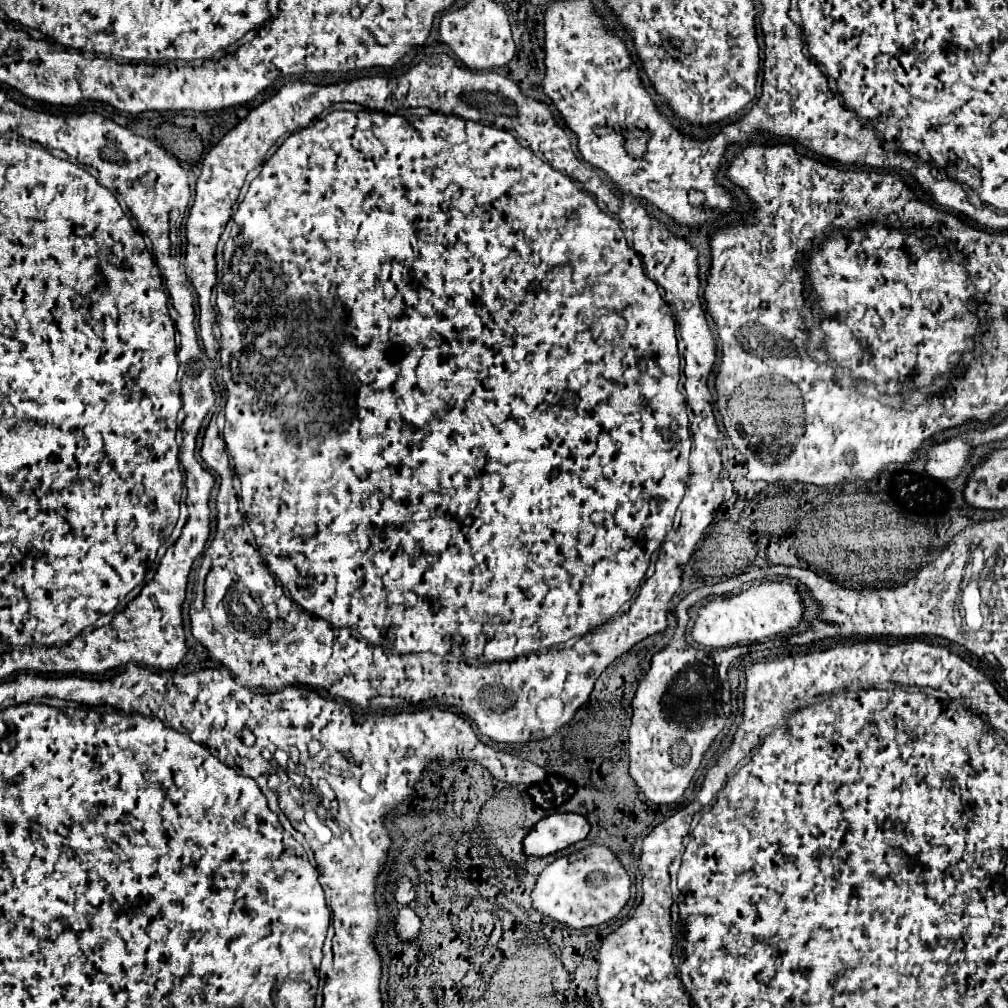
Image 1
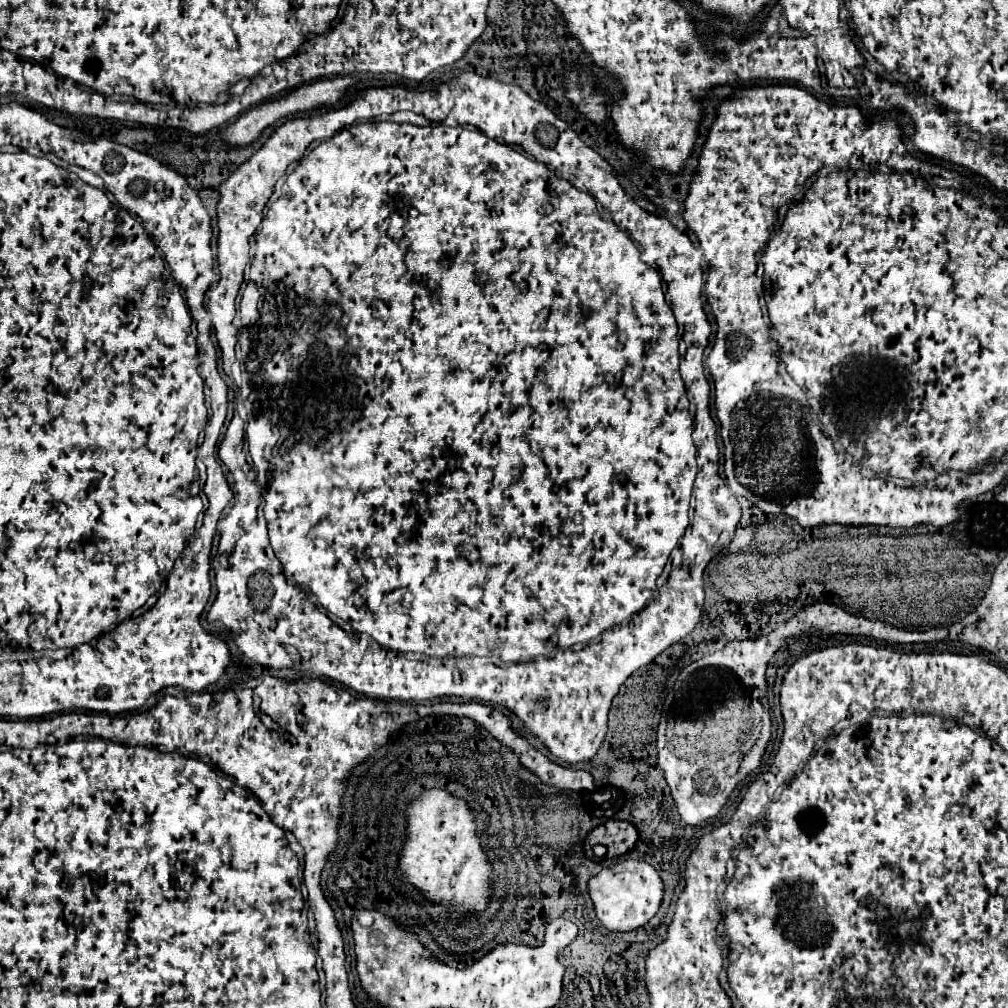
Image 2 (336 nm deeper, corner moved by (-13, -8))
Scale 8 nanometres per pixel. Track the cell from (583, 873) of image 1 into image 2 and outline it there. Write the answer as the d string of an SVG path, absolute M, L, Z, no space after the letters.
M619 859L611 867L601 869L601 873L589 881L589 895L597 917L609 931L633 931L645 925L659 911L663 891L659 873L649 863L637 859Z

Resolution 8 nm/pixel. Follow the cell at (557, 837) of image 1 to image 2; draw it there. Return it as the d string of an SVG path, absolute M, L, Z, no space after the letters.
M609 819L605 823L601 823L599 827L595 827L585 841L585 851L587 857L595 861L595 855L591 855L593 845L605 845L607 847L607 857L619 857L629 853L631 849L635 849L635 843L639 839L639 833L635 829L633 823L629 821L617 821L617 819Z

